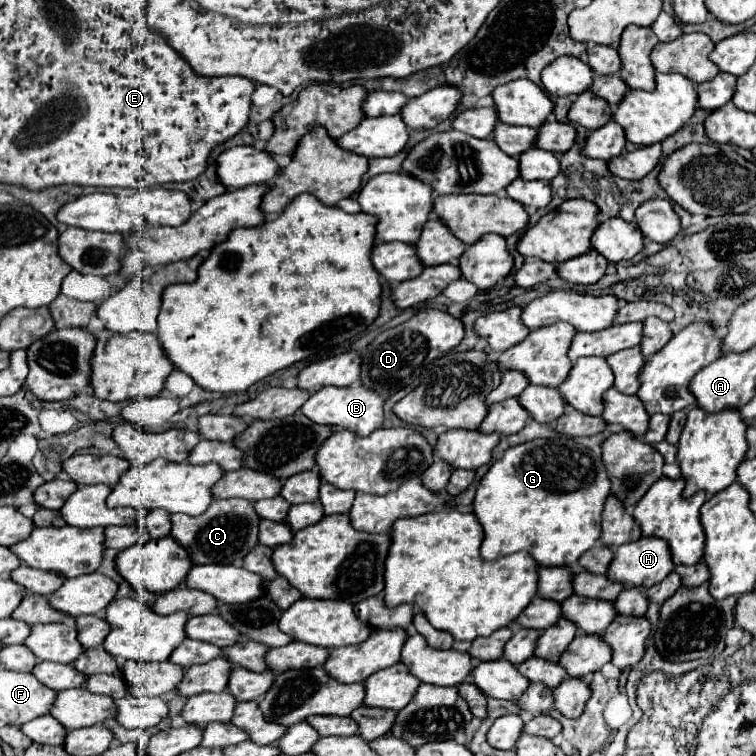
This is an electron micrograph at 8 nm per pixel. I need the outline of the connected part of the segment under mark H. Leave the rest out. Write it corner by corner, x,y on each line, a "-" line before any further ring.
641,537
615,549
609,575
611,579
619,579
627,585
651,587
663,581
673,569
675,563
671,559
667,541
663,543
659,537

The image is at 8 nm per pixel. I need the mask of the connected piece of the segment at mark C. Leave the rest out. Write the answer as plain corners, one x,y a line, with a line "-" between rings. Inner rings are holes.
215,499
211,507
199,515
171,515
171,537
175,537
187,551
191,553
193,563
205,565
205,563
241,563
243,557
257,547
257,527
261,517
255,513
253,503
247,499

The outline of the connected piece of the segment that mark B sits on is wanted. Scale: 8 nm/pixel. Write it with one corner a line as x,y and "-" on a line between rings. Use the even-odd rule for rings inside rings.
329,385
313,393
305,401
301,411
315,423
345,427
365,437
383,425
383,405
385,405
385,397
381,397
377,391
367,389
365,385
357,385
357,387
331,387

